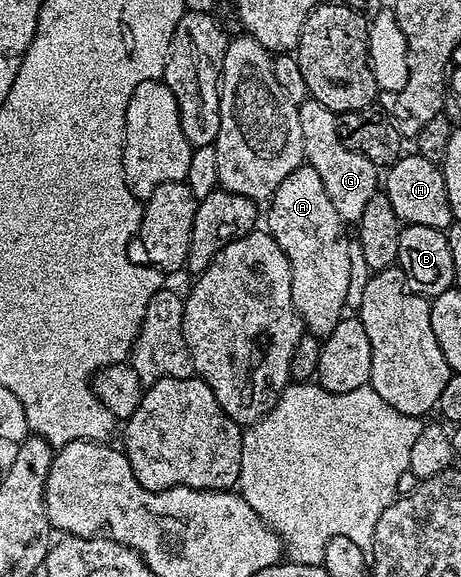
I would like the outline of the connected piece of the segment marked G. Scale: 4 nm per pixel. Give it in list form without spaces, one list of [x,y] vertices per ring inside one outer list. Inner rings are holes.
[[[306,99],[297,105],[299,115],[299,128],[303,130],[303,151],[305,161],[315,167],[319,179],[323,179],[323,188],[327,190],[328,197],[339,211],[342,221],[355,223],[363,215],[372,197],[379,192],[379,169],[359,151],[351,151],[339,139],[337,130],[338,114],[332,113],[323,103]]]

